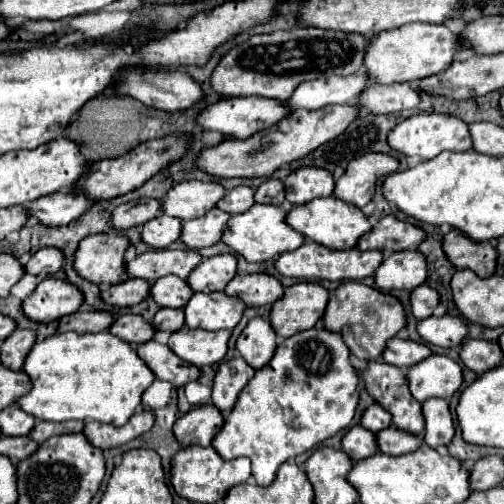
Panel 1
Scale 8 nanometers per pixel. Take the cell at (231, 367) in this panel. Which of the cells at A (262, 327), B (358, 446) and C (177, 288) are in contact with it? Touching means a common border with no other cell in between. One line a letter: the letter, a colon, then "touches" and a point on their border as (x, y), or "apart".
A: touches (247, 362)
B: apart
C: apart

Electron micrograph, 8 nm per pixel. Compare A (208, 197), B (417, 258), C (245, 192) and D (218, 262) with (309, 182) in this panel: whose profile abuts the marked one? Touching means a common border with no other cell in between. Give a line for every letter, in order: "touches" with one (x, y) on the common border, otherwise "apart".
A: apart
B: apart
C: apart
D: apart

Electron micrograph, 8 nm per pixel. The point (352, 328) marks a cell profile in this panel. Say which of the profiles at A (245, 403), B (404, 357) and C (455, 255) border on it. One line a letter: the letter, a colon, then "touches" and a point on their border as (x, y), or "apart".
A: touches (340, 336)
B: touches (386, 344)
C: apart

